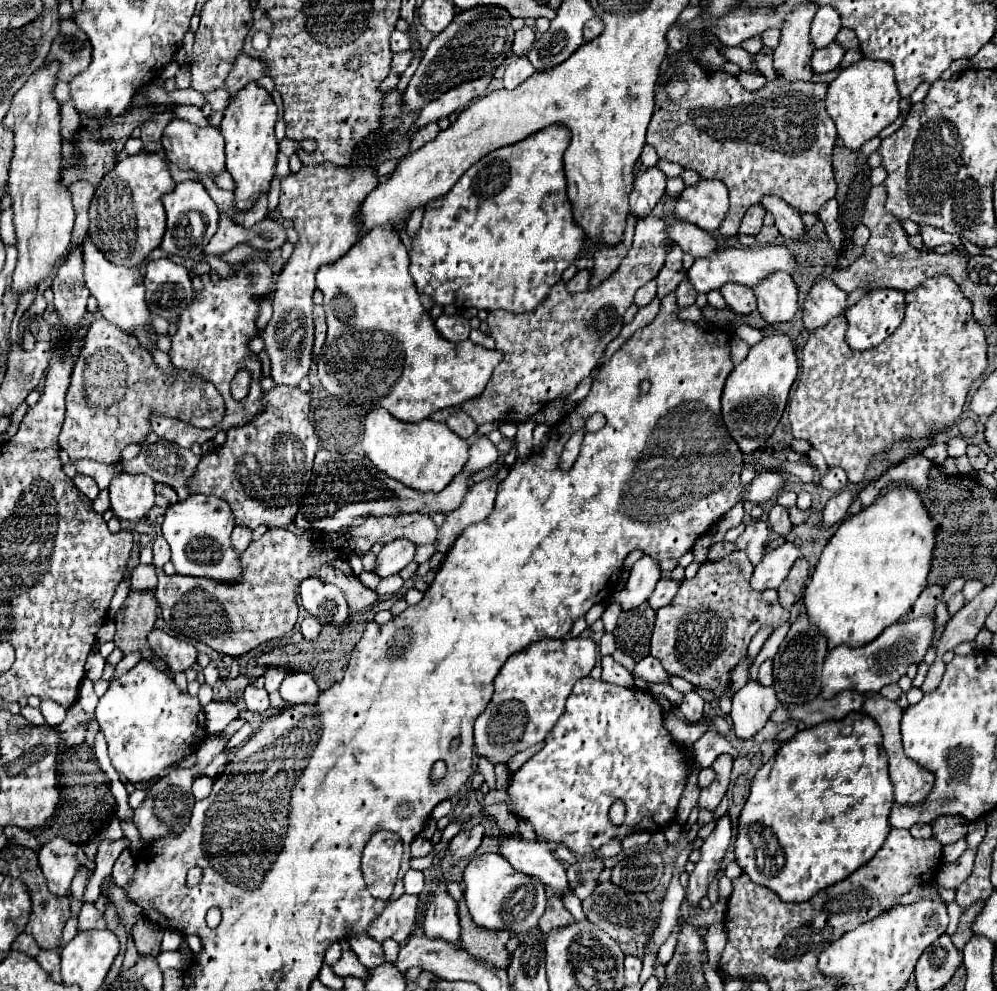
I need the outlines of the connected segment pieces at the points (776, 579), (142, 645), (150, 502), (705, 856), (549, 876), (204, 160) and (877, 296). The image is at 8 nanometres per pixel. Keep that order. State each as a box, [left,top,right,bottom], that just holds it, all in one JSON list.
[[751,541,799,591],[113,591,167,669],[111,473,155,521],[685,813,731,909],[501,839,571,897],[163,119,225,179],[845,289,905,351]]

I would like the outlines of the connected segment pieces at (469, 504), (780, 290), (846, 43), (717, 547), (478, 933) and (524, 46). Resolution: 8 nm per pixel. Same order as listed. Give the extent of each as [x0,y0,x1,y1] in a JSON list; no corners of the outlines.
[[437,475,501,553],[755,273,799,323],[835,29,859,51],[706,541,731,561],[459,901,511,969],[513,27,535,55]]

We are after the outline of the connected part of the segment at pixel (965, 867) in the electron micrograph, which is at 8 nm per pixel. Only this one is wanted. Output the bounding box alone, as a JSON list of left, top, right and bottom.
[935,849,977,889]

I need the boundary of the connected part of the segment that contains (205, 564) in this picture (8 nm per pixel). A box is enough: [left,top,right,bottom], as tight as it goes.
[161,495,241,581]

